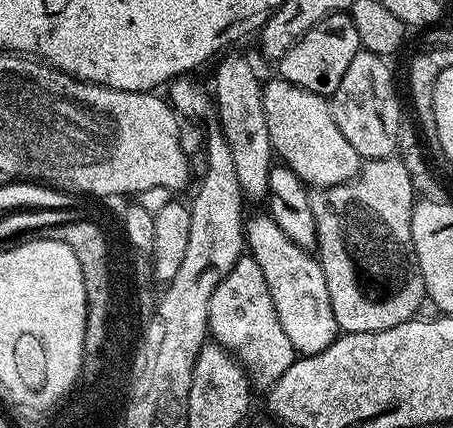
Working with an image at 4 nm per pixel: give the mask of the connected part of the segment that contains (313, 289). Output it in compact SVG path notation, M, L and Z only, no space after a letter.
M269 212L254 213L245 218L245 248L249 256L260 263L260 272L272 291L272 303L276 303L276 319L284 327L284 335L292 342L295 354L307 357L324 351L340 336L336 315L332 315L332 303L328 299L328 283L324 283L324 271L313 252L300 248L276 223Z

